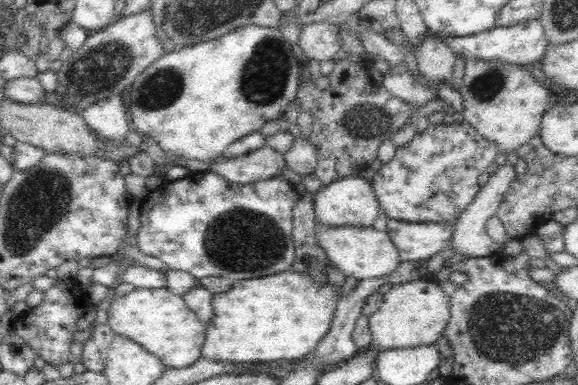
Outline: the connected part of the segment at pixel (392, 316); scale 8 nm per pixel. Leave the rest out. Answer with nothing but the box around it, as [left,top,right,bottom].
[368,279,450,351]

